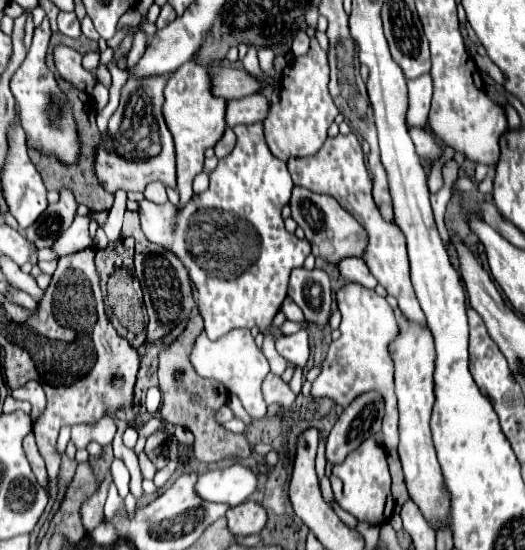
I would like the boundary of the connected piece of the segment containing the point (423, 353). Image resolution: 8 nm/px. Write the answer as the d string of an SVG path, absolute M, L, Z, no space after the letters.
M399 308L394 309L394 315L398 335L390 343L390 357L394 361L394 385L400 411L398 455L404 467L404 479L412 501L420 507L424 517L434 523L442 521L442 517L448 517L448 493L444 489L444 477L430 433L430 415L434 405L434 343L426 325L408 321L408 317L404 317Z

